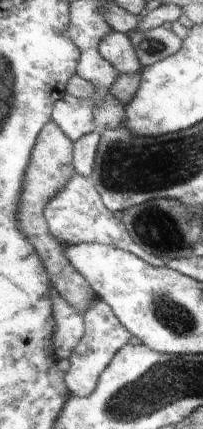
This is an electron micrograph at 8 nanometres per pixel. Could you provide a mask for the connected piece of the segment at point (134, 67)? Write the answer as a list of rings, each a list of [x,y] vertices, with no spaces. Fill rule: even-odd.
[[[111,31],[101,39],[98,47],[99,53],[107,60],[120,74],[140,73],[143,65],[133,49],[131,38],[121,32]]]

